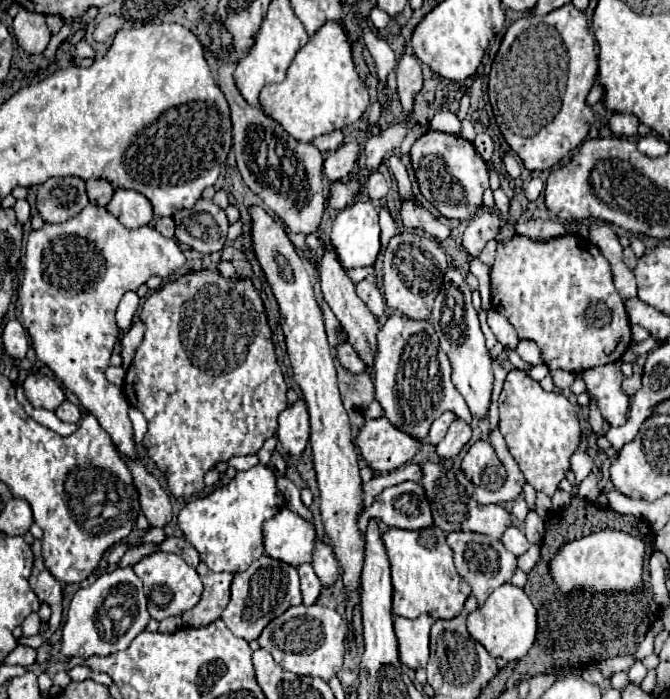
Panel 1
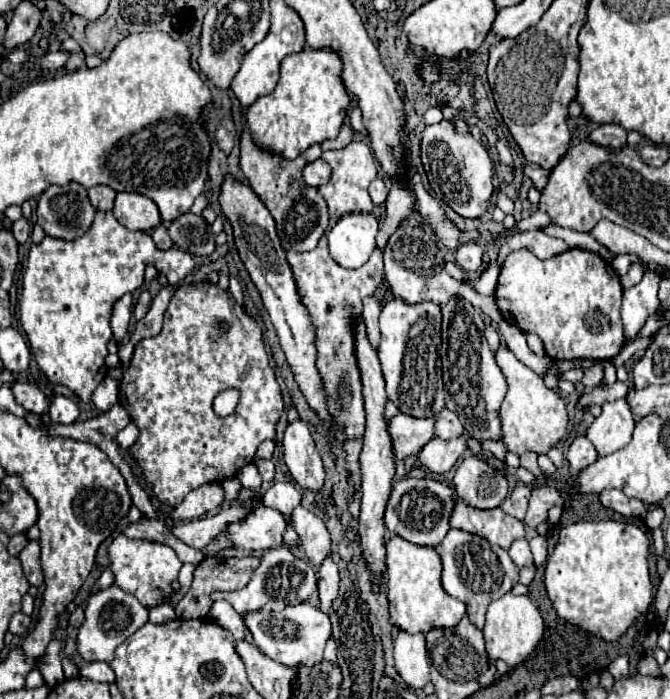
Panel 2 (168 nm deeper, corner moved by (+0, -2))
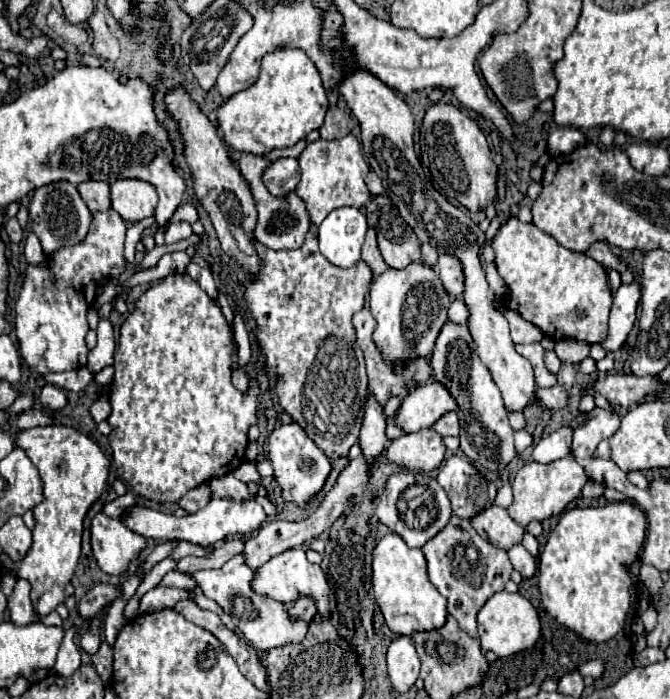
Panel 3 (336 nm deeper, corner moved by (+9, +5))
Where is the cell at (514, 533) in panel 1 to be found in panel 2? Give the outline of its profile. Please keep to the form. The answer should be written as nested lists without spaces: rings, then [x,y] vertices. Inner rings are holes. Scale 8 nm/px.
[[[524,538],[518,540],[518,542],[514,542],[514,544],[510,546],[508,554],[510,554],[510,558],[514,560],[514,564],[516,564],[518,568],[524,568],[524,566],[530,566],[530,564],[532,564],[530,546],[528,546],[528,542],[526,542]]]

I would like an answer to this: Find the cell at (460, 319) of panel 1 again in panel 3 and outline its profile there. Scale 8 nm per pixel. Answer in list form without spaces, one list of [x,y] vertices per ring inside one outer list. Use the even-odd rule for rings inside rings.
[[[451,319],[445,321],[445,327],[441,329],[433,349],[431,369],[433,381],[445,385],[457,403],[457,417],[461,423],[461,451],[471,461],[481,463],[485,469],[503,469],[517,455],[513,445],[513,429],[503,407],[501,391],[493,383],[489,369],[481,363],[467,323],[457,325]]]

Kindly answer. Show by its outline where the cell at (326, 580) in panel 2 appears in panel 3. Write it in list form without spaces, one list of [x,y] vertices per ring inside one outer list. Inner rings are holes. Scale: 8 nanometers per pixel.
[[[301,597],[301,599],[297,599],[297,603],[289,609],[289,615],[291,617],[301,617],[301,619],[305,619],[305,621],[311,621],[313,617],[315,617],[315,613],[317,613],[317,607],[315,607],[317,603],[313,603],[313,599],[309,599],[309,597]]]

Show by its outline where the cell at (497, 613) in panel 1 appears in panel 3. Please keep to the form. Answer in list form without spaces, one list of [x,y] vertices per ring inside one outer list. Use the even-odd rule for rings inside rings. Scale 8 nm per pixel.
[[[499,591],[495,593],[479,611],[477,615],[477,623],[479,623],[479,641],[481,641],[481,651],[493,651],[499,657],[509,657],[515,655],[523,649],[529,649],[535,645],[535,641],[539,639],[541,633],[541,625],[539,625],[539,615],[535,611],[535,607],[519,593],[507,593],[507,591]]]

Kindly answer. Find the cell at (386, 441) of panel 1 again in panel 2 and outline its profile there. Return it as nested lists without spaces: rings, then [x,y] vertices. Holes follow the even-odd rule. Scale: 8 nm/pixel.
[[[400,412],[390,420],[390,436],[398,460],[416,456],[418,450],[422,450],[422,446],[434,436],[434,416],[414,418],[410,414]]]

